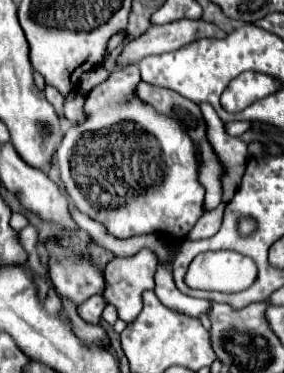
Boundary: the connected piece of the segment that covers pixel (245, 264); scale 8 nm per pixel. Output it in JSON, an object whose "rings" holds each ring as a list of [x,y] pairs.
{"rings":[[[235,251],[201,253],[189,265],[185,283],[193,289],[239,293],[255,283],[257,265]]]}

